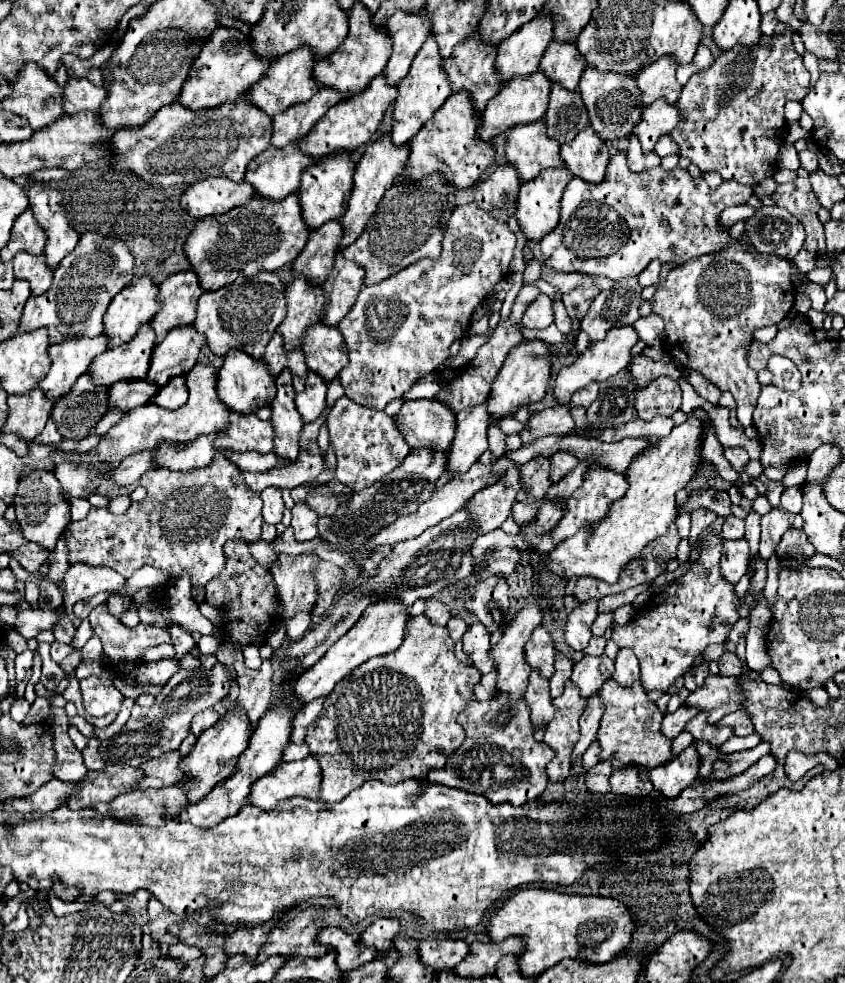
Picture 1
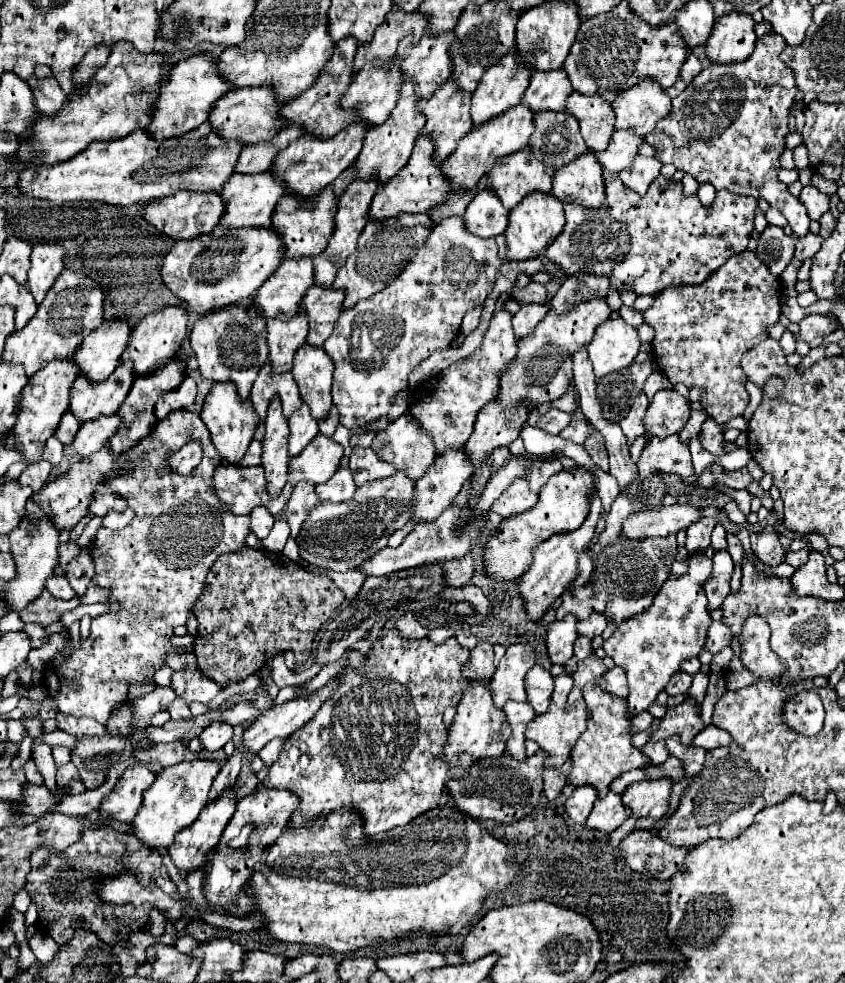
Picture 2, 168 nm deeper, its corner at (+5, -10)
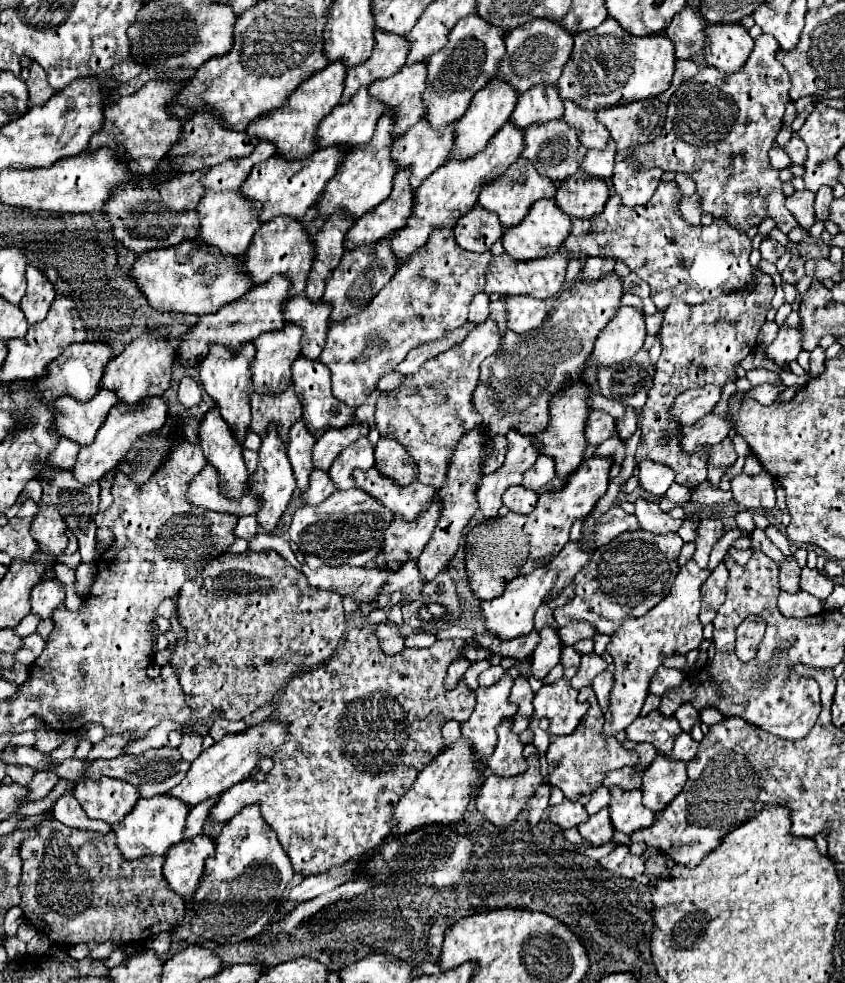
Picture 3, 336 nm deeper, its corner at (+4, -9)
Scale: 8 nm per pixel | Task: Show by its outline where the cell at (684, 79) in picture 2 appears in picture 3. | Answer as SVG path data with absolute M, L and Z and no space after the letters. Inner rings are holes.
M677 60L677 62L675 62L675 76L673 76L671 86L669 86L663 94L659 94L657 98L659 98L663 104L667 104L667 100L669 100L671 94L681 86L681 82L689 80L689 78L695 76L697 72L699 72L699 70L697 70L697 64L695 64L693 60Z

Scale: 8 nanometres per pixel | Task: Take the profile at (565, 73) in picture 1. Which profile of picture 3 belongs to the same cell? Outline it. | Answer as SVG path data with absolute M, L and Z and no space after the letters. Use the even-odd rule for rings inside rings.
M535 86L535 90L527 90L527 94L521 94L513 114L509 116L509 122L517 126L519 130L525 130L531 124L545 124L551 120L557 120L563 116L563 100L557 94L555 86Z

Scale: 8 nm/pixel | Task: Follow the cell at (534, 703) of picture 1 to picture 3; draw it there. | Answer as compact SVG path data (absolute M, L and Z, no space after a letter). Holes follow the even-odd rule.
M511 720L501 722L497 734L499 734L499 742L487 766L491 768L493 774L501 778L523 774L527 770L527 762L523 758L523 744L519 742L519 736L511 734Z

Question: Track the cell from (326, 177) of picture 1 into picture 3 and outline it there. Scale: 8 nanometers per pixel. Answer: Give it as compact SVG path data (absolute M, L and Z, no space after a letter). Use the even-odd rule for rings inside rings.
M273 218L271 222L261 224L261 228L255 232L247 252L241 256L241 262L243 262L243 272L251 276L253 286L265 284L275 274L285 276L291 282L289 288L289 298L291 298L305 290L313 256L315 256L313 242L309 242L309 236L301 222L295 222L293 218Z

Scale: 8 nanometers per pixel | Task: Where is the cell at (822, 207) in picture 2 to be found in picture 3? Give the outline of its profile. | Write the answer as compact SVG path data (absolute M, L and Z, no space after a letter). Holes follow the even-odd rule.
M801 190L801 192L795 192L793 196L789 196L785 200L785 206L791 210L791 214L795 216L797 224L803 228L803 230L809 230L815 222L815 210L813 210L813 200L815 200L815 194L811 194L809 190Z

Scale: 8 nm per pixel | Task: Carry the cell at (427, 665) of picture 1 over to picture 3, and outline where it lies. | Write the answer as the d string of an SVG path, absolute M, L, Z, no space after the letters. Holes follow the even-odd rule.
M353 628L347 632L347 638L341 642L341 646L335 650L335 654L329 658L327 664L315 668L315 670L307 670L307 672L301 672L301 674L295 674L287 686L275 694L273 698L273 712L265 718L265 720L271 720L271 722L285 722L287 724L287 730L291 734L291 740L287 744L283 744L275 754L273 754L273 768L271 772L265 776L263 782L253 782L253 780L245 780L245 782L239 782L239 786L233 786L231 790L227 790L227 794L221 794L219 802L211 808L209 812L209 818L213 822L229 822L243 806L249 806L249 804L259 804L261 808L261 816L263 820L277 832L279 836L279 842L281 846L285 848L285 852L289 854L291 858L291 864L293 864L293 870L303 874L303 876L315 876L315 874L323 874L327 872L329 868L333 866L343 866L345 862L365 854L365 852L371 852L379 846L379 842L383 842L387 838L387 820L391 820L391 810L395 808L395 804L399 802L399 798L411 788L411 782L415 782L415 778L419 776L419 772L435 758L435 754L439 754L439 748L443 746L443 736L441 736L441 726L447 722L447 720L467 720L471 716L471 710L475 706L475 692L471 692L465 682L459 684L459 688L451 690L451 694L443 692L443 678L447 676L447 666L449 662L453 662L455 658L461 656L461 646L465 642L463 640L439 640L435 642L433 646L429 648L421 648L421 650L413 650L413 648L407 648L395 656L385 656L379 648L379 640L375 638L375 634L371 634L367 628Z

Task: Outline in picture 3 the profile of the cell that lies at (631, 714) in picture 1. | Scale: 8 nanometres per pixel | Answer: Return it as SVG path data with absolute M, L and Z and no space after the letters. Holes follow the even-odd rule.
M591 688L579 690L579 702L587 700L589 710L569 736L559 736L550 734L550 744L547 750L547 762L549 764L549 778L551 784L561 788L567 800L587 804L591 792L595 792L605 774L611 770L619 770L623 766L633 766L635 764L635 752L625 750L615 738L603 738L601 728L603 728L603 712L599 710L599 704L595 702L595 694Z

